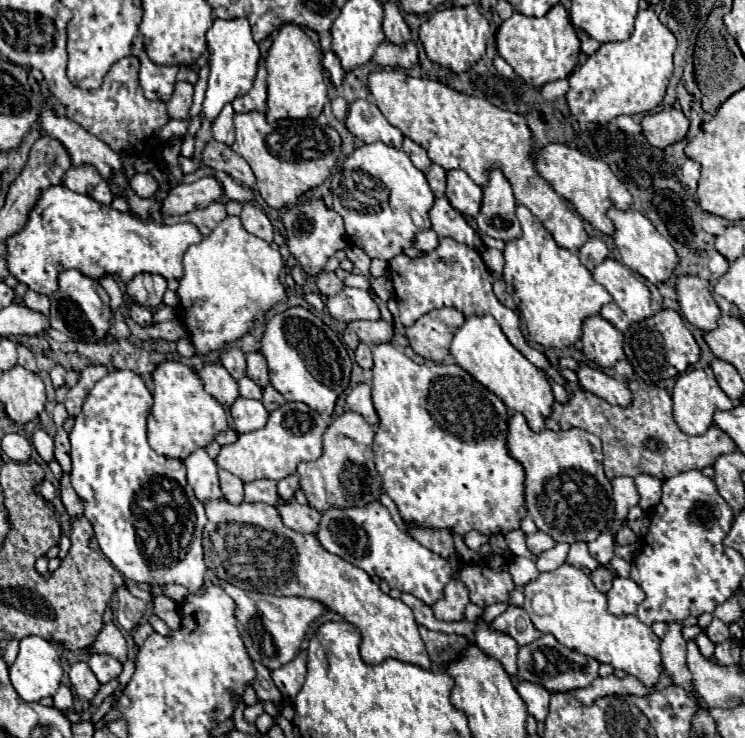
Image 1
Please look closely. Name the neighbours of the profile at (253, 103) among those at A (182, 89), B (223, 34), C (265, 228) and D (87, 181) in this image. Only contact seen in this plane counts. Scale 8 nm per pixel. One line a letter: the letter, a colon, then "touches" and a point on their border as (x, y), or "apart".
A: apart
B: touches (251, 87)
C: apart
D: apart

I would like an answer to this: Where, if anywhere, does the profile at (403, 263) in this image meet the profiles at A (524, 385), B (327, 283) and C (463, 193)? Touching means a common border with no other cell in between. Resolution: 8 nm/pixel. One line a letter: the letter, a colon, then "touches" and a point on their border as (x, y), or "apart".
A: touches (506, 337)
B: apart
C: apart

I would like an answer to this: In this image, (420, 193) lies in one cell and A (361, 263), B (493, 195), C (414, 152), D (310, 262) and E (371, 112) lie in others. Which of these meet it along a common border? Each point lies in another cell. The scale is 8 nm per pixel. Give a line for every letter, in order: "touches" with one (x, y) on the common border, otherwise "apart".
A: touches (361, 250)
B: apart
C: touches (411, 161)
D: touches (343, 224)
E: touches (381, 142)

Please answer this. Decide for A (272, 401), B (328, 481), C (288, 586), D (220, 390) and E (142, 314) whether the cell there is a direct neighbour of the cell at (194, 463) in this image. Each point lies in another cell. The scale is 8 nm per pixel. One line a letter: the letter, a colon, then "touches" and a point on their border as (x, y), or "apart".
A: apart
B: apart
C: touches (214, 499)
D: apart
E: apart

